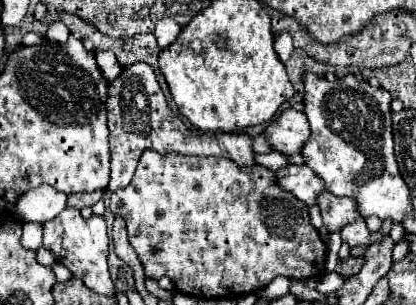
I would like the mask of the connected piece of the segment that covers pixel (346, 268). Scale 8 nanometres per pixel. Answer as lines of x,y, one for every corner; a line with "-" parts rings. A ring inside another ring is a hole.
349,258
349,260
345,260
345,262
341,262
337,266
337,272
343,274
343,276
353,276
353,274
359,272
361,266
363,266
363,260
361,258

